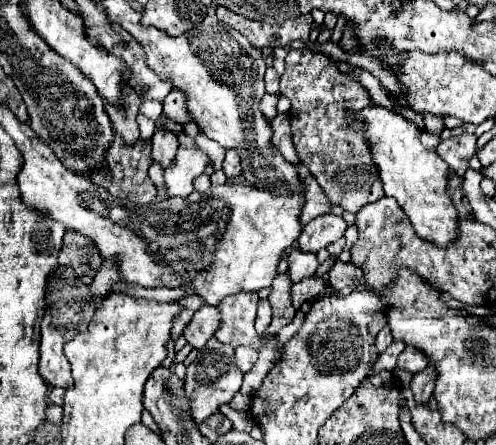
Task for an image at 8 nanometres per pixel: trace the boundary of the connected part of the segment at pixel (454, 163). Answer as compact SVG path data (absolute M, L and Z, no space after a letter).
M464 133L460 137L450 137L438 143L436 153L454 169L454 173L458 177L464 175L464 171L468 169L468 159L472 157L476 149L476 137L470 133Z

